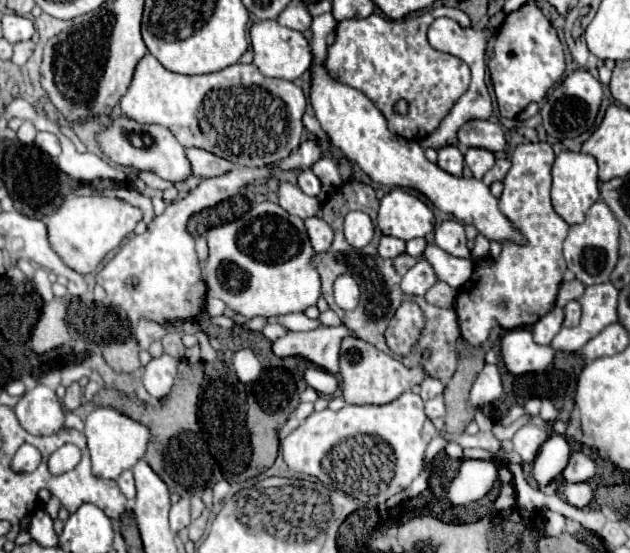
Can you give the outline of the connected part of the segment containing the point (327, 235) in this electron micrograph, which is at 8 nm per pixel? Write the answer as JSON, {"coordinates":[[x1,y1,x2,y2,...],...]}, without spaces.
{"coordinates":[[310,217,310,219,306,219,306,231,308,231,308,237,312,241,314,251,316,253,326,253,328,245,332,245,332,237,334,237,330,225,324,219]]}

